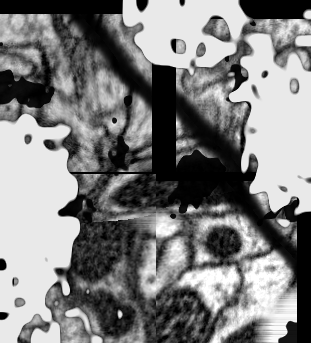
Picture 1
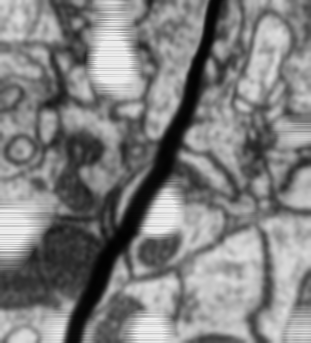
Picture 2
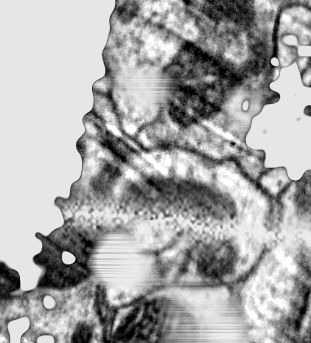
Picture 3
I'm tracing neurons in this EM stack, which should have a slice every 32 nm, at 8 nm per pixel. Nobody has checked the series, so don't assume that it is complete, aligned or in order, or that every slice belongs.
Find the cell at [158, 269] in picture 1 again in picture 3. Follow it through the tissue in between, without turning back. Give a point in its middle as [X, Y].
[174, 259]

